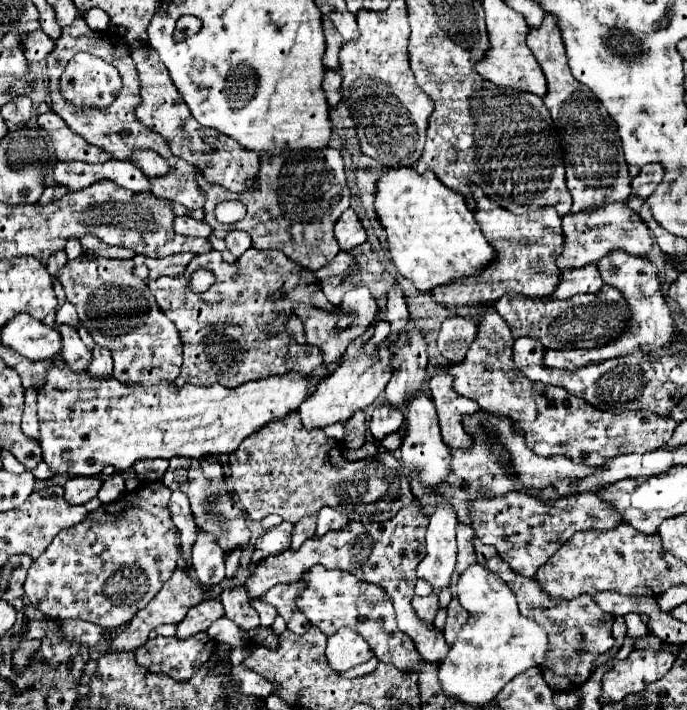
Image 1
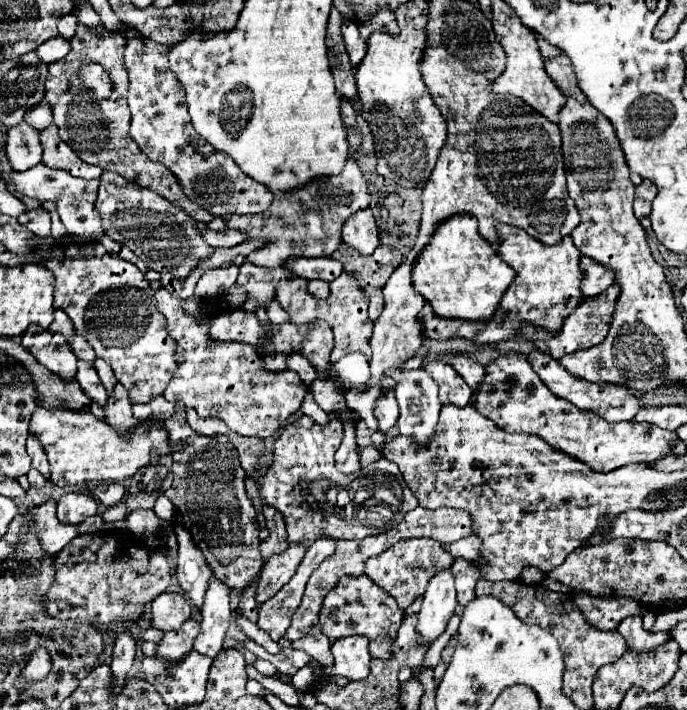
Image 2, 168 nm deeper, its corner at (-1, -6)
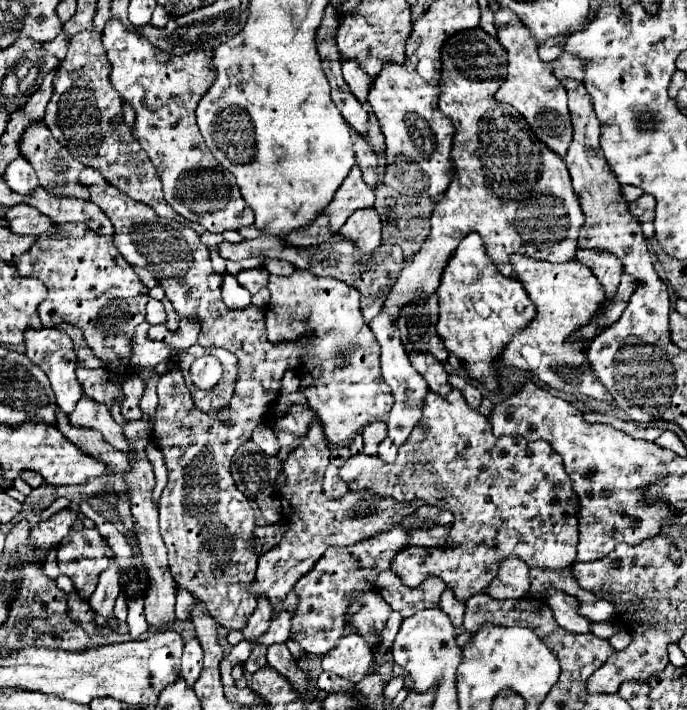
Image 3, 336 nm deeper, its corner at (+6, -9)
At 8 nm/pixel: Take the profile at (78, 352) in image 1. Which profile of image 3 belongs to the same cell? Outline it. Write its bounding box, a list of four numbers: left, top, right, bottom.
[69,394,129,452]

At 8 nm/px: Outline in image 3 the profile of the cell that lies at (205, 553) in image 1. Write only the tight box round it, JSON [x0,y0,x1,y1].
[181,638,203,684]

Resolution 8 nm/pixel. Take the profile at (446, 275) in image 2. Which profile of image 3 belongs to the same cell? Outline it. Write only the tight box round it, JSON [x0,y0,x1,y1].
[435,232,535,390]

